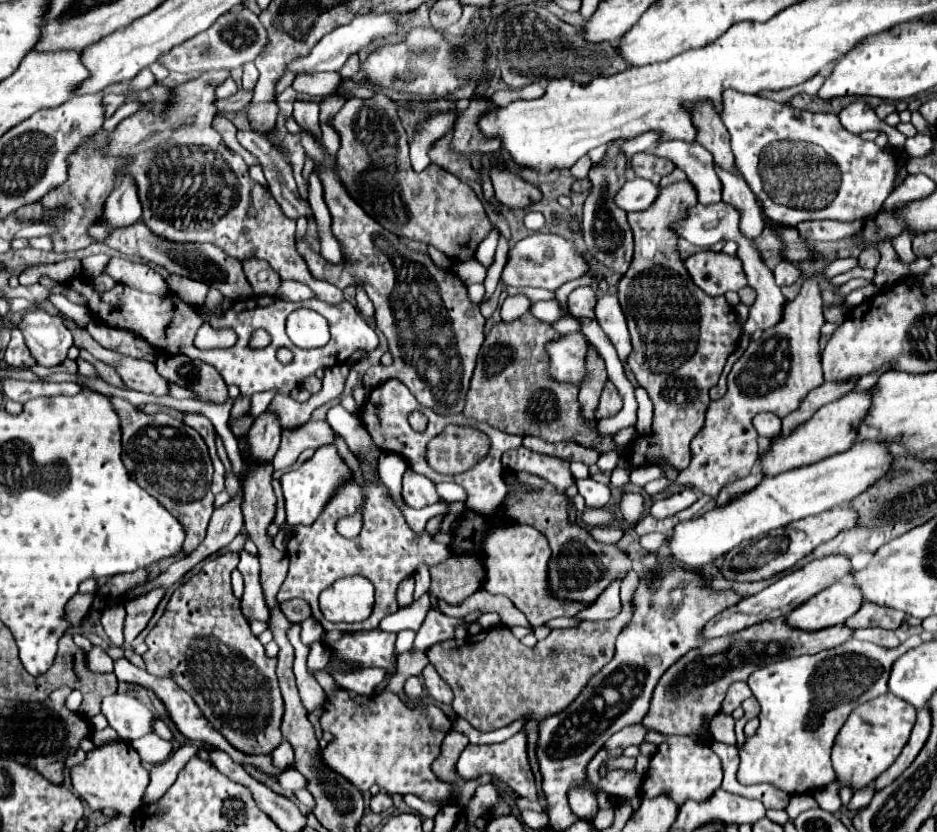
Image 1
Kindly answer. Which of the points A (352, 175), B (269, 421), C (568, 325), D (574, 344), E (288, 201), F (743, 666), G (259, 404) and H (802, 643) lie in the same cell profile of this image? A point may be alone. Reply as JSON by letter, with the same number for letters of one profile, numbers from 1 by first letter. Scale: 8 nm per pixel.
{"A":1,"B":2,"C":3,"D":4,"E":5,"F":6,"G":7,"H":6}

